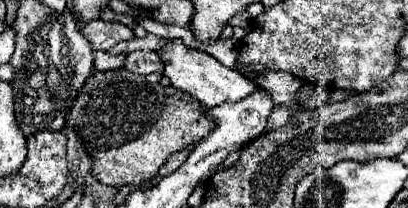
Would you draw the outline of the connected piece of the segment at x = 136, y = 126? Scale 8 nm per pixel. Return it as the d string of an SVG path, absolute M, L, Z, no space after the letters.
M126 68L94 72L78 90L78 96L74 98L74 104L66 116L66 124L74 126L86 154L92 158L92 176L108 186L150 182L172 152L178 152L188 144L198 144L208 130L212 130L210 118L204 114L200 102L196 102L192 96L176 90L174 86L164 88L162 84L150 84L144 76L132 74Z

